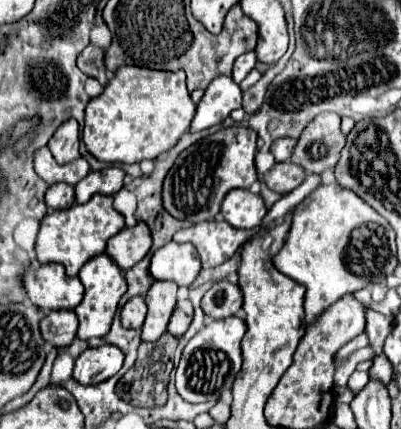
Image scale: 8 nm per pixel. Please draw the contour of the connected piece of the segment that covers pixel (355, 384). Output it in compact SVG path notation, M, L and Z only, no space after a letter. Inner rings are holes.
M355 370L350 376L347 386L355 393L359 392L369 381L366 372Z

